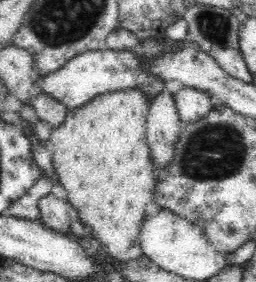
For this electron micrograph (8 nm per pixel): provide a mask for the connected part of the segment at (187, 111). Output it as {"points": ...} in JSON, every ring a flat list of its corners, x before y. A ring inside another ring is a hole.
{"points":[[184,87,173,97,179,119,184,125,200,120,213,109,211,96,197,88]]}

